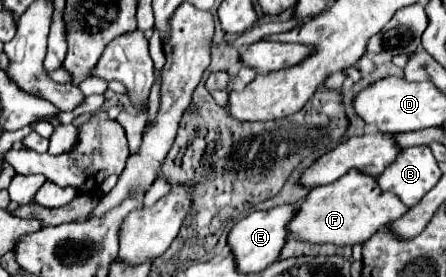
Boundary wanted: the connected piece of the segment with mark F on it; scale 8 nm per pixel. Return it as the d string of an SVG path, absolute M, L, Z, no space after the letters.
M348 171L334 183L312 189L308 197L298 203L296 213L288 223L288 235L302 243L356 245L364 243L378 227L396 221L406 211L408 207L394 193L384 193L374 177L362 177L362 173Z

